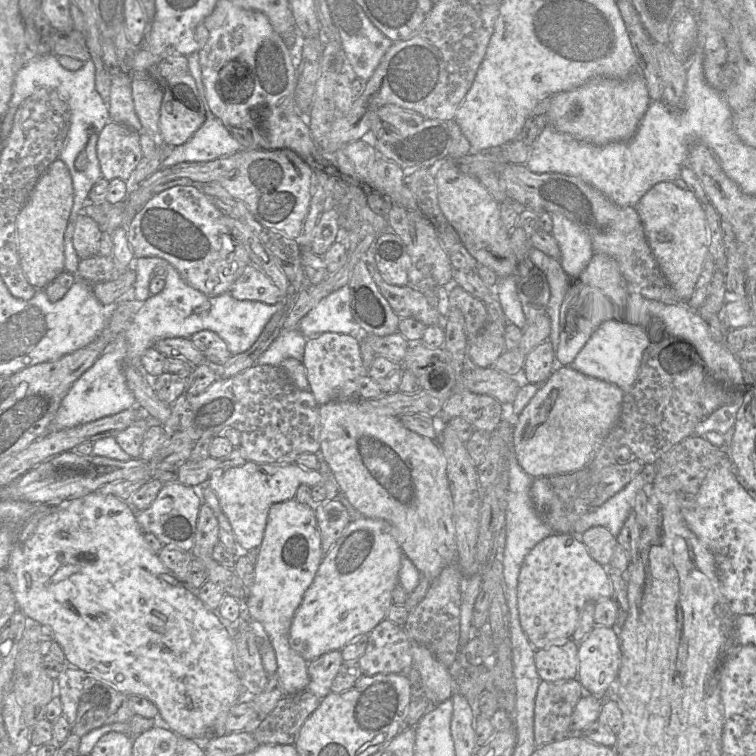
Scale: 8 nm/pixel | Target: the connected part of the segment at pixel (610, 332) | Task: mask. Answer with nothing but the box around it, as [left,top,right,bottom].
[570,310,650,393]

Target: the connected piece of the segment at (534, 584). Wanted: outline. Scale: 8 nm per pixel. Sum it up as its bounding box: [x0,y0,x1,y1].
[518,533,612,649]

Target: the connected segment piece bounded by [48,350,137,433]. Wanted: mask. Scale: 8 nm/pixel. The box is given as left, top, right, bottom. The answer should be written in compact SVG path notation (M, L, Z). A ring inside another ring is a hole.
M106 350L71 386L61 402L48 433L115 415L136 405L136 399L127 386L123 360L119 360L116 352Z

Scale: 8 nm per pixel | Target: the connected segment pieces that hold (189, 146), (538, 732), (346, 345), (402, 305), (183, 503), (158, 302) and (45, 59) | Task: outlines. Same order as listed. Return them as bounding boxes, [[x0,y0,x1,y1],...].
[[155,51,240,172],[534,678,584,747],[302,332,368,406],[371,272,447,329],[135,483,201,552],[125,257,283,372],[8,54,110,274]]

